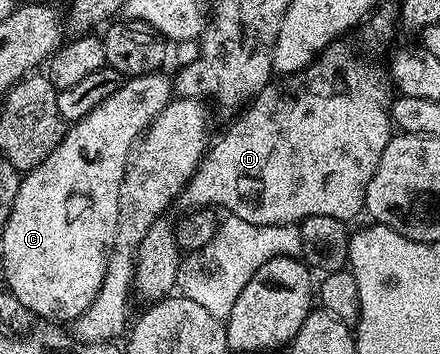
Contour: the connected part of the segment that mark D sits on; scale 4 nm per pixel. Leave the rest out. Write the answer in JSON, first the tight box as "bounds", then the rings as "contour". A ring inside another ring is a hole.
{"bounds":[182,45,394,225],"contour":[[[333,45],[313,61],[308,67],[296,71],[291,77],[280,77],[267,83],[264,88],[239,112],[236,123],[232,123],[224,131],[220,140],[213,142],[204,152],[204,158],[196,166],[196,172],[190,177],[182,192],[183,202],[192,204],[196,209],[221,209],[234,217],[242,217],[242,221],[250,221],[250,225],[296,225],[301,220],[321,214],[345,221],[352,221],[356,214],[364,211],[366,189],[370,185],[370,177],[374,177],[374,169],[378,169],[378,161],[386,145],[394,134],[394,124],[389,111],[390,79],[380,67],[367,67],[359,63],[348,51],[343,51],[340,45]]]}

